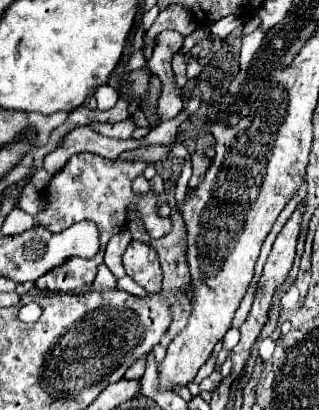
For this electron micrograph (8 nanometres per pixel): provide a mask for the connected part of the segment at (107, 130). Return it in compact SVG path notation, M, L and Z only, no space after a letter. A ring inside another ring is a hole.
M132 118L118 122L118 124L94 124L94 130L98 130L104 136L114 136L114 138L132 138L136 124Z

